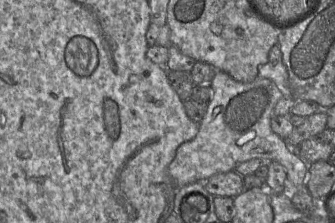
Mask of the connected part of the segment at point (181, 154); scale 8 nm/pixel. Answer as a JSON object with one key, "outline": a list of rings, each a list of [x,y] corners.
{"outline":[[[224,71],[216,72],[210,86],[213,97],[200,122],[198,134],[178,147],[168,167],[170,177],[182,187],[206,181],[215,174],[232,171],[238,164],[258,158],[277,161],[285,167],[287,179],[283,195],[291,199],[296,192],[306,187],[309,165],[271,129],[274,108],[284,92],[270,79],[258,76],[253,82],[243,83]]]}

